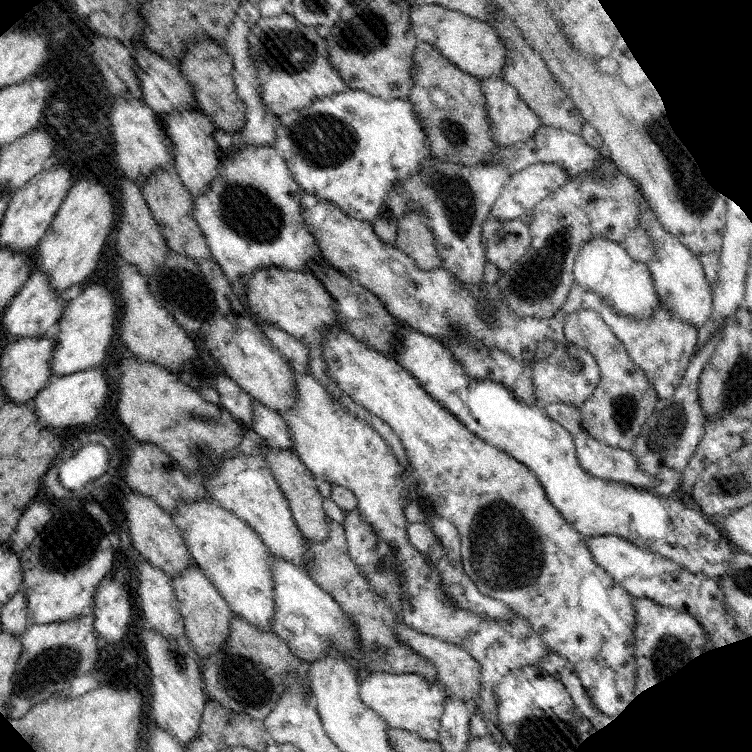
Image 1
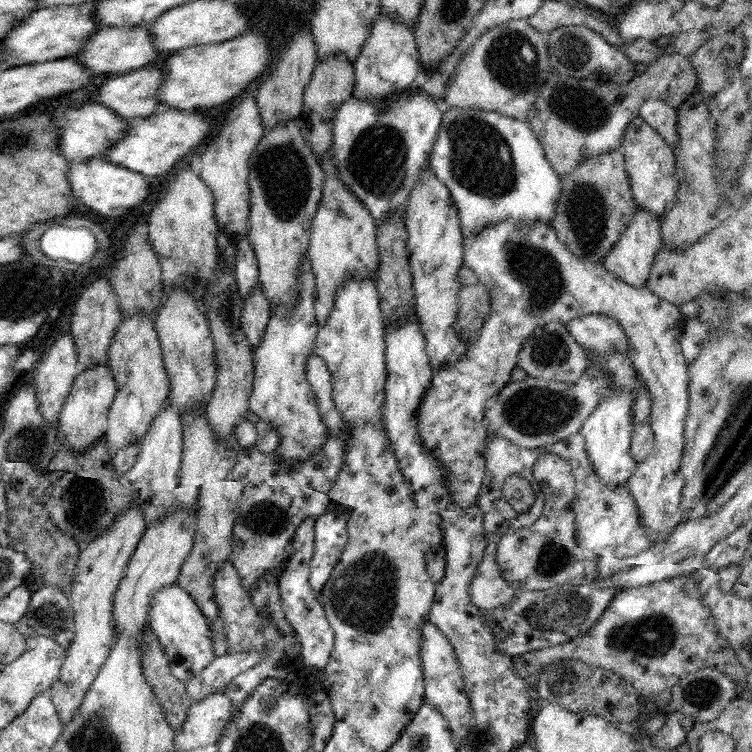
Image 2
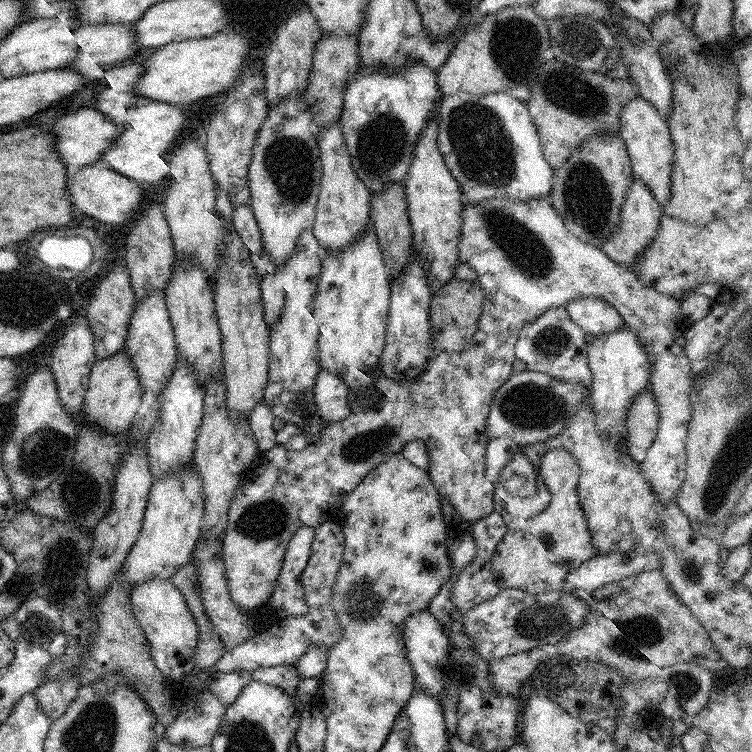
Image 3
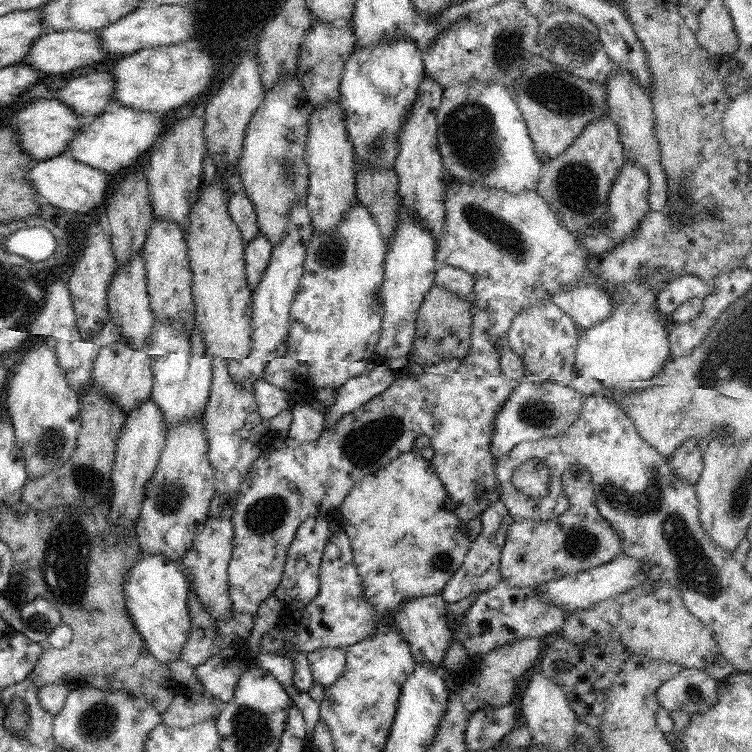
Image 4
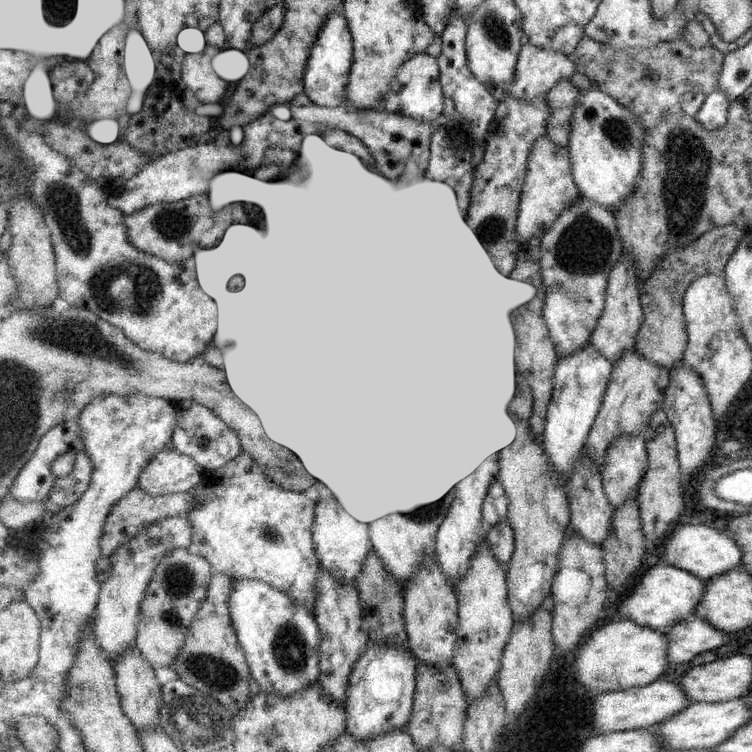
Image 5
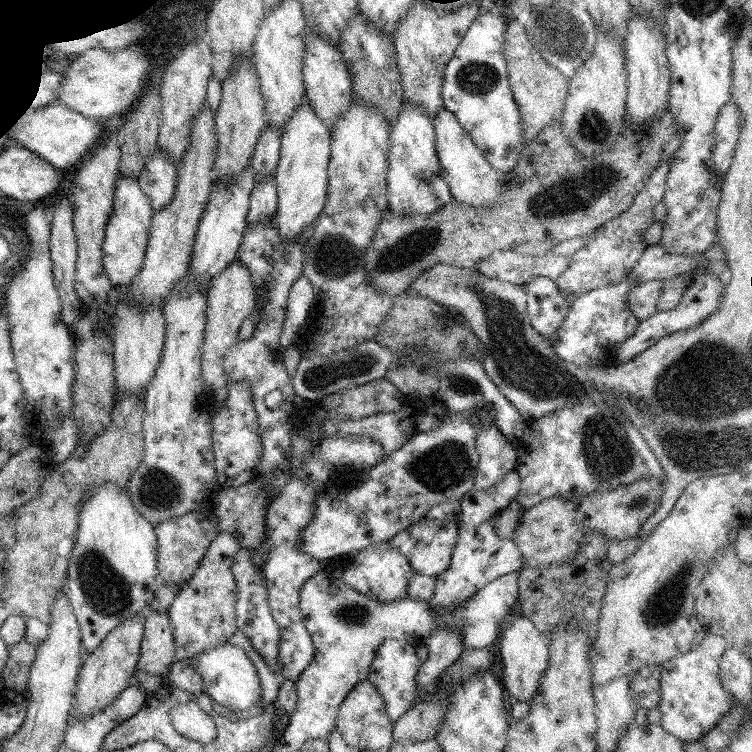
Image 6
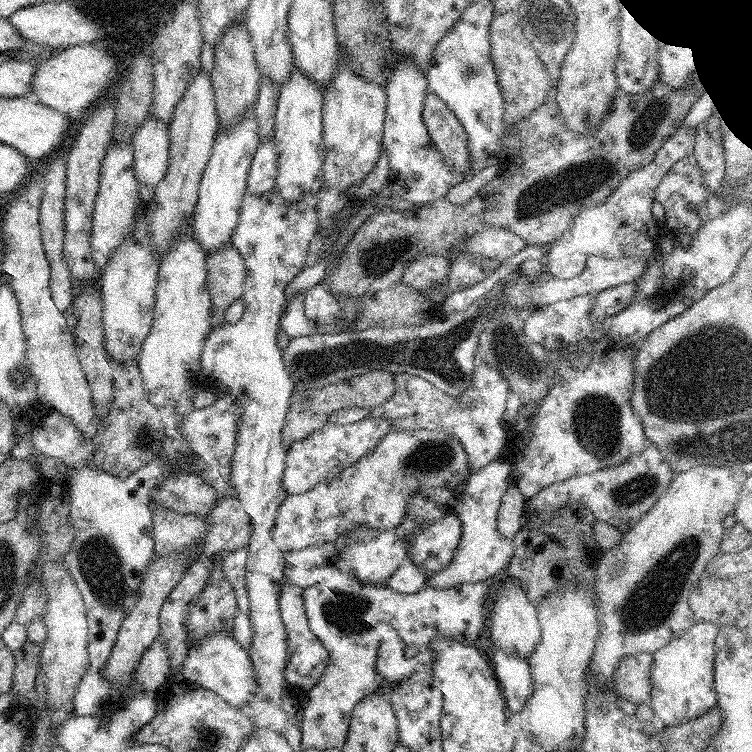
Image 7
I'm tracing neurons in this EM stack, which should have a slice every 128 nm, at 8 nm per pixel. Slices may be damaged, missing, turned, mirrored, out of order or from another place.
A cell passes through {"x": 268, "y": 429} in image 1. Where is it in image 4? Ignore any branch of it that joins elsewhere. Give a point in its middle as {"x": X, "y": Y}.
{"x": 256, "y": 253}

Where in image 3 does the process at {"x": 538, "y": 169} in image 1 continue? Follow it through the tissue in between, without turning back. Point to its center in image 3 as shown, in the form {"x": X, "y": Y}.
{"x": 595, "y": 318}

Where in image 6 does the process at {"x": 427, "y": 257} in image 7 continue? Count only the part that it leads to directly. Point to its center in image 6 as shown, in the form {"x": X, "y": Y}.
{"x": 719, "y": 398}

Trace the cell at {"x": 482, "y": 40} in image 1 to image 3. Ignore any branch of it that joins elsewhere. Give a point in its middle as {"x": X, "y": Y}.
{"x": 648, "y": 141}

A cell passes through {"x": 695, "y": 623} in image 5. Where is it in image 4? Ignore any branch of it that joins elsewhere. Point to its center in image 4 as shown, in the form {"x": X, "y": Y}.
{"x": 86, "y": 95}

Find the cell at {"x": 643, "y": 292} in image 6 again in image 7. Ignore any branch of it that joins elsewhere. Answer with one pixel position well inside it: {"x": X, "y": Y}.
{"x": 605, "y": 305}

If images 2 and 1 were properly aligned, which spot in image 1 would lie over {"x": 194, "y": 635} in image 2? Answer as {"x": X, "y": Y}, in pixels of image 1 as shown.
{"x": 406, "y": 695}

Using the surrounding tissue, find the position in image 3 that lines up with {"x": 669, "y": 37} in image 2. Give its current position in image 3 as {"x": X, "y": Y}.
{"x": 673, "y": 33}

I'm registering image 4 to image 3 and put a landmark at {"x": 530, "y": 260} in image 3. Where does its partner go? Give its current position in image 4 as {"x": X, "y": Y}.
{"x": 525, "y": 265}

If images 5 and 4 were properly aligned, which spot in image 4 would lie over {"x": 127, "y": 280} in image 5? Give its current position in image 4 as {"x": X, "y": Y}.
{"x": 630, "y": 487}

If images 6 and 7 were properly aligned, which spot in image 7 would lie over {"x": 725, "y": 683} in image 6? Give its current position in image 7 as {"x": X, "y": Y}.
{"x": 719, "y": 678}

